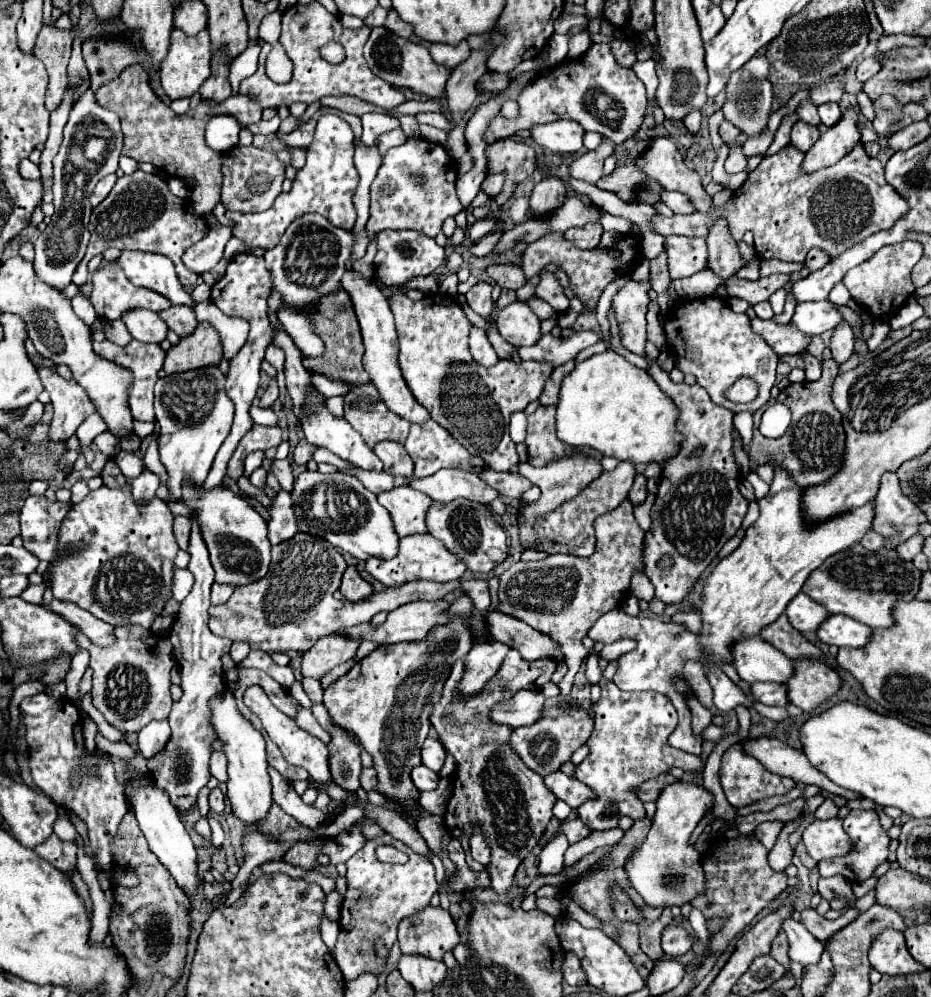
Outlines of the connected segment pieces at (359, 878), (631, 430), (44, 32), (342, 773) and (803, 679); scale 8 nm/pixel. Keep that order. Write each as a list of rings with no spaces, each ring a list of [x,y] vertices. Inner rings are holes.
[[[381,835],[369,839],[363,849],[359,849],[347,861],[347,891],[339,909],[339,937],[335,943],[333,959],[337,961],[345,981],[353,981],[363,973],[381,975],[385,971],[385,963],[393,943],[397,941],[397,923],[429,905],[431,897],[437,893],[439,885],[435,881],[435,867],[425,857],[411,851],[403,841]],[[381,843],[389,843],[409,855],[405,865],[381,863],[375,857],[375,847]]]
[[[605,351],[575,365],[575,369],[563,379],[557,405],[557,437],[567,445],[591,447],[607,457],[615,457],[617,461],[631,461],[633,465],[657,463],[663,467],[679,453],[681,443],[685,439],[675,429],[677,419],[679,409],[675,407],[671,397],[667,397],[659,389],[659,385],[649,373],[631,365],[615,351]]]
[[[53,25],[43,27],[37,37],[35,57],[45,63],[49,73],[49,89],[45,97],[47,111],[55,111],[63,101],[63,93],[67,89],[67,63],[71,57],[71,43],[73,35],[69,31],[59,31]]]
[[[313,703],[311,713],[319,721],[319,725],[333,735],[333,741],[329,743],[329,765],[331,765],[333,783],[337,783],[339,787],[347,791],[357,791],[361,787],[359,773],[363,769],[361,759],[359,759],[359,745],[351,743],[343,727],[333,725],[323,703]]]
[[[795,661],[795,677],[787,681],[787,693],[793,705],[811,713],[841,687],[841,677],[827,665],[815,665],[813,661]]]

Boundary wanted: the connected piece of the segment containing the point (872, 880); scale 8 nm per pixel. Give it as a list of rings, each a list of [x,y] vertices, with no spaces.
[[[871,876],[865,881],[853,883],[852,889],[857,899],[860,899],[864,895],[866,895],[870,890],[874,889],[878,880],[878,878]]]

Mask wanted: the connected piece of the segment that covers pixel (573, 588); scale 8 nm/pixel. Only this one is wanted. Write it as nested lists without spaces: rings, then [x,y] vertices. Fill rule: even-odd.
[[[623,501],[615,511],[596,519],[594,528],[596,549],[587,559],[579,559],[575,555],[549,555],[541,561],[513,563],[499,577],[499,605],[491,607],[491,611],[515,617],[559,641],[569,667],[567,675],[559,683],[563,695],[571,693],[573,677],[579,671],[583,659],[589,655],[581,639],[603,613],[623,605],[629,595],[633,573],[645,571],[645,531],[635,521],[633,505],[629,501]]]

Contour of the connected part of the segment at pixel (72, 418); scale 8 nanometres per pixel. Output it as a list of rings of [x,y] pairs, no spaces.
[[[37,367],[45,391],[51,395],[53,421],[49,441],[67,441],[77,427],[95,413],[95,403],[77,381],[65,381],[55,367]]]

